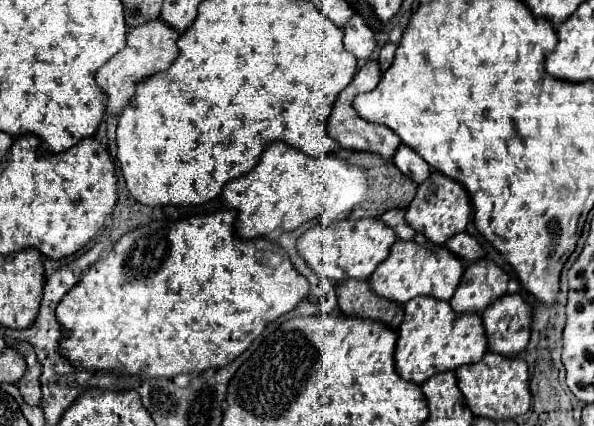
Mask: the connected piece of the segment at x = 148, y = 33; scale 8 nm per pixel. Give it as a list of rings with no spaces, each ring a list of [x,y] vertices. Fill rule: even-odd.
[[[160,17],[146,21],[144,25],[132,27],[128,31],[126,47],[120,53],[116,53],[116,57],[112,57],[96,75],[100,89],[104,89],[104,93],[108,95],[106,113],[120,113],[134,97],[136,81],[142,81],[172,65],[172,61],[178,57],[178,47],[176,47],[178,37],[180,37],[180,33],[176,29],[168,27],[168,23],[162,21]]]

